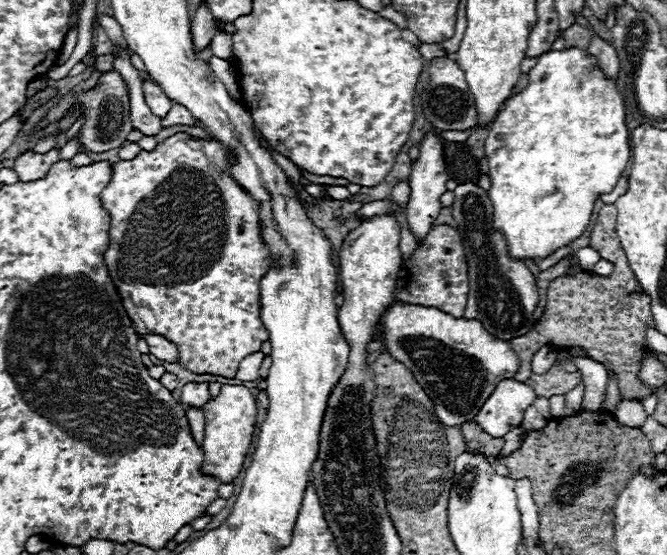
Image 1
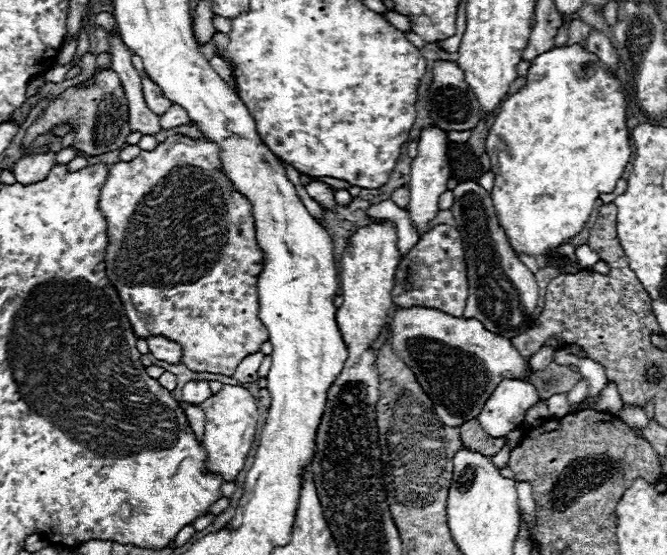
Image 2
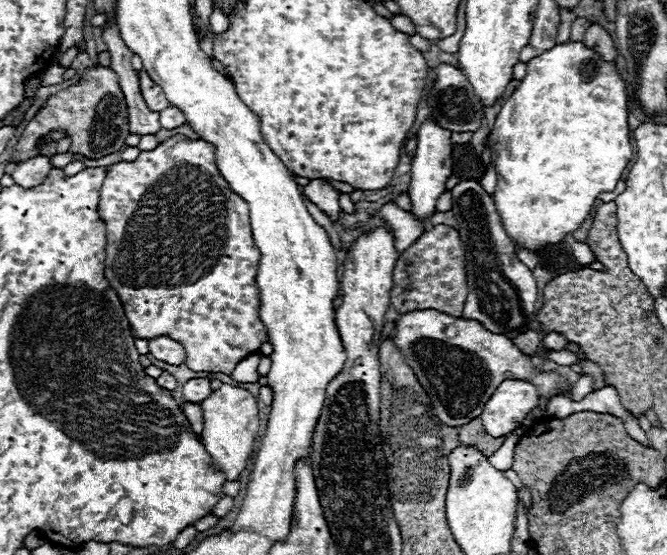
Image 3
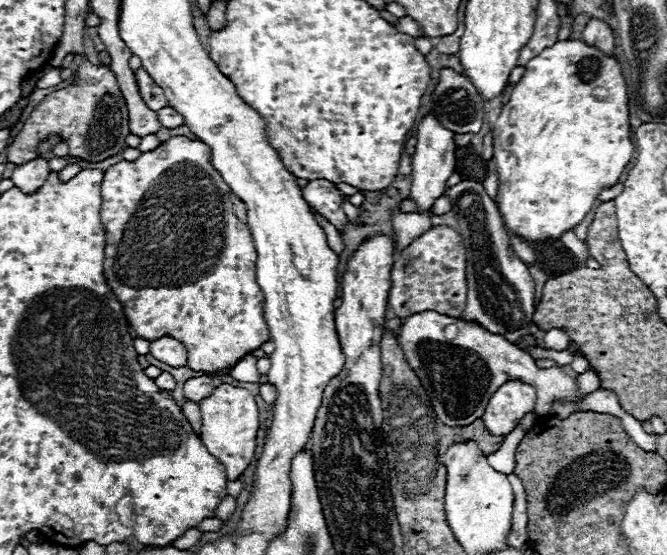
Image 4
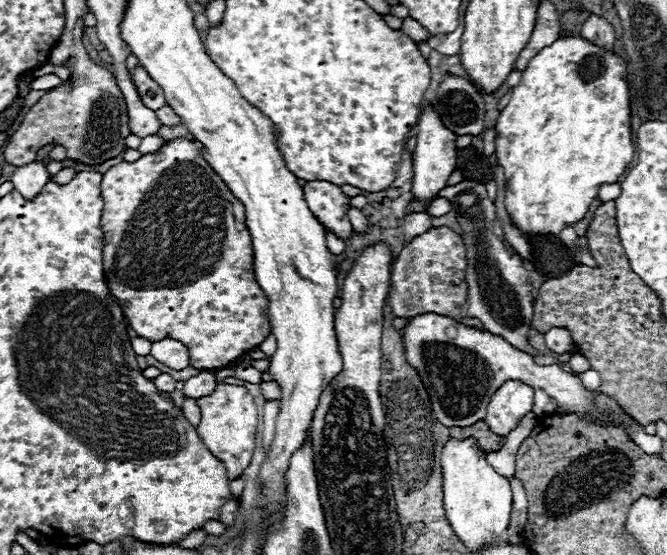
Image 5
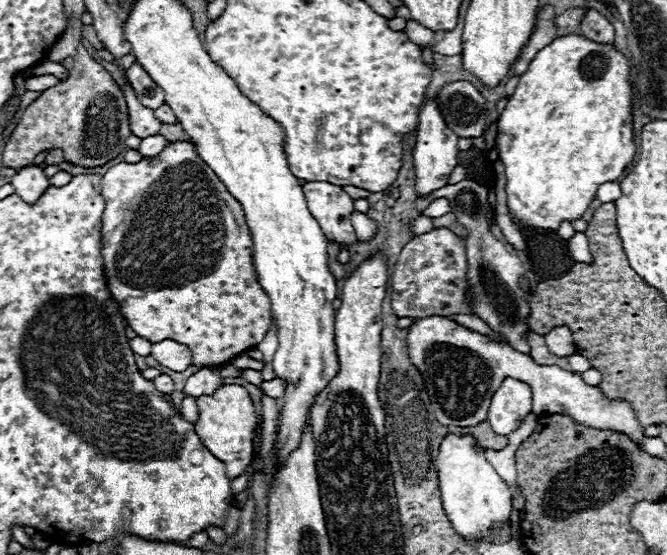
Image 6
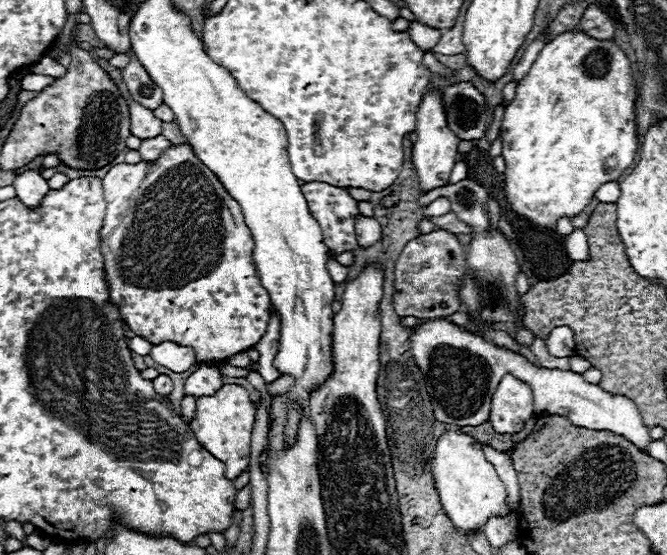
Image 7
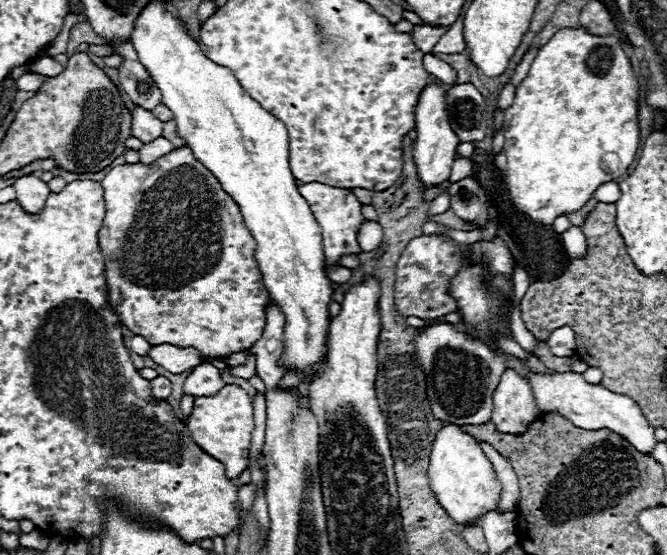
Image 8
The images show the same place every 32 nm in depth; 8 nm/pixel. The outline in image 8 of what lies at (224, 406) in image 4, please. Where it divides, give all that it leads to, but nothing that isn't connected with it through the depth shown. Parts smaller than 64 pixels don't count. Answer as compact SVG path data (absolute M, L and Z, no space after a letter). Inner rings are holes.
M226 384L214 396L202 396L194 400L192 414L184 420L192 440L214 460L226 466L226 476L236 478L248 468L248 448L252 444L254 430L254 406L248 392L240 386Z

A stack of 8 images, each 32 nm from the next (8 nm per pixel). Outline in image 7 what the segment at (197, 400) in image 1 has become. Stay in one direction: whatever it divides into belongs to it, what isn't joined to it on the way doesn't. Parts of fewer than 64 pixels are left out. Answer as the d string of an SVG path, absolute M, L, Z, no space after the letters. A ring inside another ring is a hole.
M202 364L198 366L196 372L192 372L184 384L184 394L186 396L212 396L216 394L220 388L224 386L222 382L222 374L216 366L212 364Z

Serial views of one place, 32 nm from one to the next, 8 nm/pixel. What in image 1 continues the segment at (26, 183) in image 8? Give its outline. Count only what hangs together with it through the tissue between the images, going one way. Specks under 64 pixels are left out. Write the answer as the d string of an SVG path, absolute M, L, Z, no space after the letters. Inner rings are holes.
M50 150L48 154L36 154L36 152L24 152L14 162L14 172L18 174L20 182L32 182L40 180L48 174L50 166L58 160L58 150Z

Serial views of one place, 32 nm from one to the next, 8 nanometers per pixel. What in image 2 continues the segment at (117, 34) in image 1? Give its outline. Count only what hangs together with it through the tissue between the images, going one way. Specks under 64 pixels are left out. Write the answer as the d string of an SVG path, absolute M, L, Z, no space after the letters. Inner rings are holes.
M100 12L100 14L96 14L96 16L92 18L92 24L102 26L104 30L112 30L112 28L116 28L116 22L114 22L114 18L112 18L108 12Z

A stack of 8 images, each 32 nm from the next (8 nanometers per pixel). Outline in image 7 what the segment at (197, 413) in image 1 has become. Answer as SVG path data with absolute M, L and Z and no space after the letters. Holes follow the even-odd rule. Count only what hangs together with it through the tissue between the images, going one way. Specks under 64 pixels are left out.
M184 396L182 402L180 402L180 406L182 406L182 418L186 422L192 420L194 418L194 410L196 410L196 398L194 396Z

